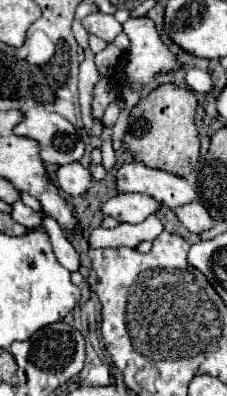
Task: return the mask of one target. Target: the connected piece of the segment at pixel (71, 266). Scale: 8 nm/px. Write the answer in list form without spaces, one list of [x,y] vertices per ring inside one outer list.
[[[56,245],[54,255],[68,271],[76,271],[80,265],[80,257],[72,245]]]

